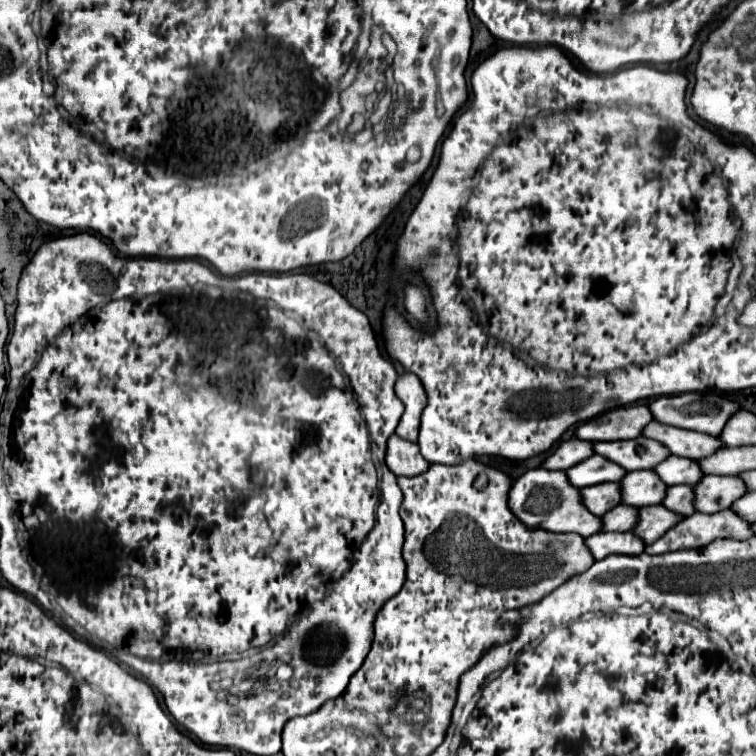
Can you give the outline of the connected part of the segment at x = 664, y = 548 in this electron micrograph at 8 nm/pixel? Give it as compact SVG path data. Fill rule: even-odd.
M732 509L714 515L694 513L692 517L680 521L656 543L646 545L646 553L660 555L680 549L700 549L716 539L750 539L754 537L750 525L750 521L742 521L742 517L732 513Z

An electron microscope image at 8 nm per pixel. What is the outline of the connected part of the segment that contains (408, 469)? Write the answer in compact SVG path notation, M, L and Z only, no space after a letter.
M392 435L388 439L386 465L398 477L400 475L420 475L430 467L430 463L420 455L418 445L406 439L400 439L398 435Z

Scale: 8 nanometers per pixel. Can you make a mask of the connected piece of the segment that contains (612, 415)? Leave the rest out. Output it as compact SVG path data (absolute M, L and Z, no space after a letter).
M644 403L630 407L618 407L602 413L576 429L576 435L586 441L620 441L636 439L642 435L644 427L652 421L652 411Z

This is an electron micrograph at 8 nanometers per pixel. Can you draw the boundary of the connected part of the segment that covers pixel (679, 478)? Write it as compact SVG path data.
M670 455L666 461L662 461L656 469L658 477L662 477L662 481L666 485L678 485L678 483L688 483L694 485L696 481L700 481L704 477L698 461L694 459L684 459L684 457L676 457Z

